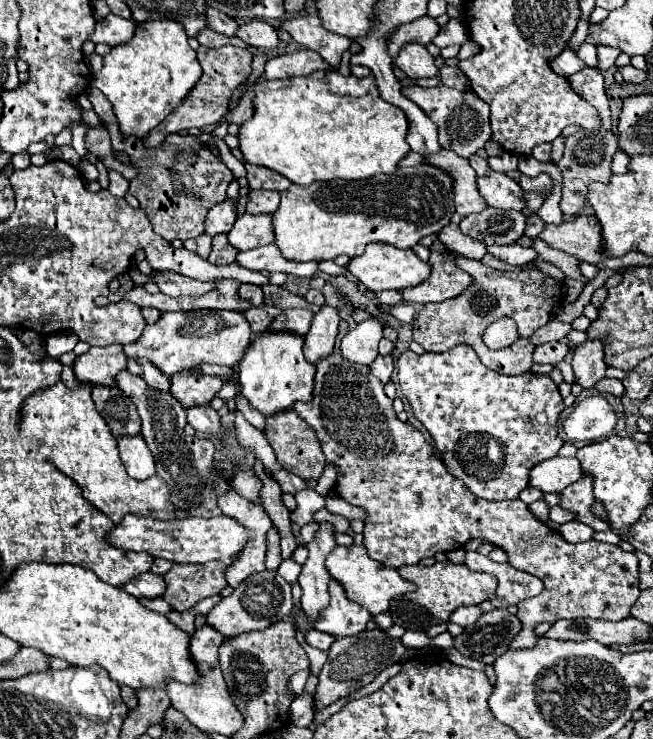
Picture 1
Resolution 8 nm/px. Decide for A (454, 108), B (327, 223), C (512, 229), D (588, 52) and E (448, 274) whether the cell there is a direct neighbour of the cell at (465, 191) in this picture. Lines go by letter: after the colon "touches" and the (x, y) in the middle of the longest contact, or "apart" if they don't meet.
A: touches (455, 152)
B: touches (450, 178)
C: touches (475, 212)
D: apart
E: apart

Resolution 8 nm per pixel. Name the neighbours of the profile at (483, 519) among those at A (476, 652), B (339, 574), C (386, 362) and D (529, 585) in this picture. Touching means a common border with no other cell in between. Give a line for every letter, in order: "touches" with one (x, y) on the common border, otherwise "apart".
A: touches (517, 632)
B: touches (377, 560)
C: touches (375, 375)
D: touches (530, 574)

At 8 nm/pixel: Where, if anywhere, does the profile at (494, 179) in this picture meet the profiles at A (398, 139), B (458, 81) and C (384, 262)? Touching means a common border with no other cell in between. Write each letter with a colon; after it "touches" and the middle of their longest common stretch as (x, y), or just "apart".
A: apart
B: apart
C: apart

